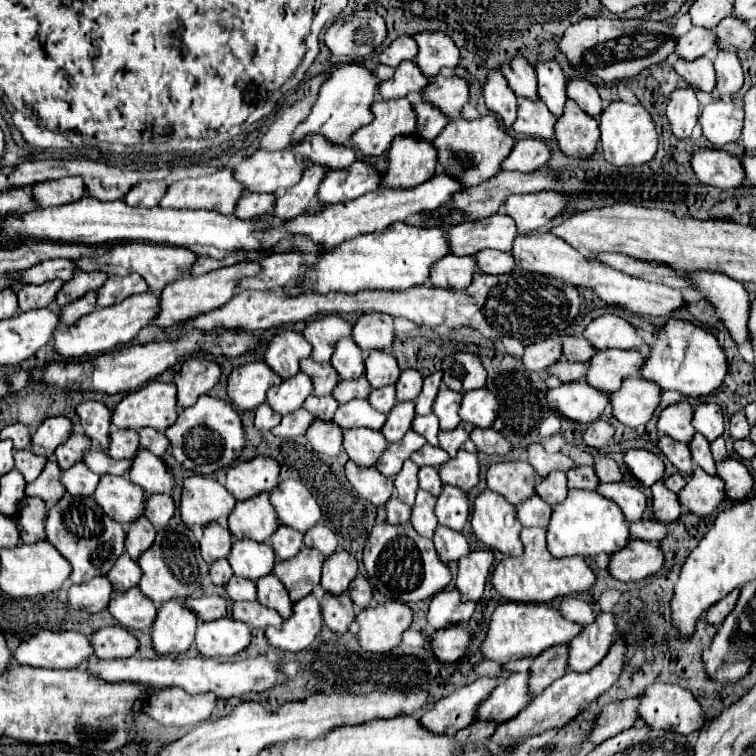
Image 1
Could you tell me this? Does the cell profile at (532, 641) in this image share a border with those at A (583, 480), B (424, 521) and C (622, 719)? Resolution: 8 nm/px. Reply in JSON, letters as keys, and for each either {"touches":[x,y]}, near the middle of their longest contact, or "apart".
{"A":"apart","B":"apart","C":"apart"}

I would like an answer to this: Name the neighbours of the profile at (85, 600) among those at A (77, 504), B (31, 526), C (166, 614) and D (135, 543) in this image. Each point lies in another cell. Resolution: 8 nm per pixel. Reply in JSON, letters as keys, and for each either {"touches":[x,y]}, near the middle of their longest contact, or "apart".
{"A":{"touches":[88,580]},"B":"apart","C":"apart","D":"apart"}

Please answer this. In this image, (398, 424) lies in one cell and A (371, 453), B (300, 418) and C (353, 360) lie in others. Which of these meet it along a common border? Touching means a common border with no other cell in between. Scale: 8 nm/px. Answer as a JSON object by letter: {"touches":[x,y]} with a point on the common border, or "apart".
{"A":{"touches":[384,436]},"B":"apart","C":"apart"}

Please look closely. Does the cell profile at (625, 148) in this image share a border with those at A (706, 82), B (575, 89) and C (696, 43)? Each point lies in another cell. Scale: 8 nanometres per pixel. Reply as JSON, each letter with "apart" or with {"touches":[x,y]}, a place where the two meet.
{"A":"apart","B":{"touches":[602,111]},"C":"apart"}

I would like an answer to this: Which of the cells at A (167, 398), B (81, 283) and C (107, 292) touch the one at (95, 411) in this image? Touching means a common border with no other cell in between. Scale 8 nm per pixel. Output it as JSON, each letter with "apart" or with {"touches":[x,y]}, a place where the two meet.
{"A":{"touches":[111,419]},"B":"apart","C":"apart"}

